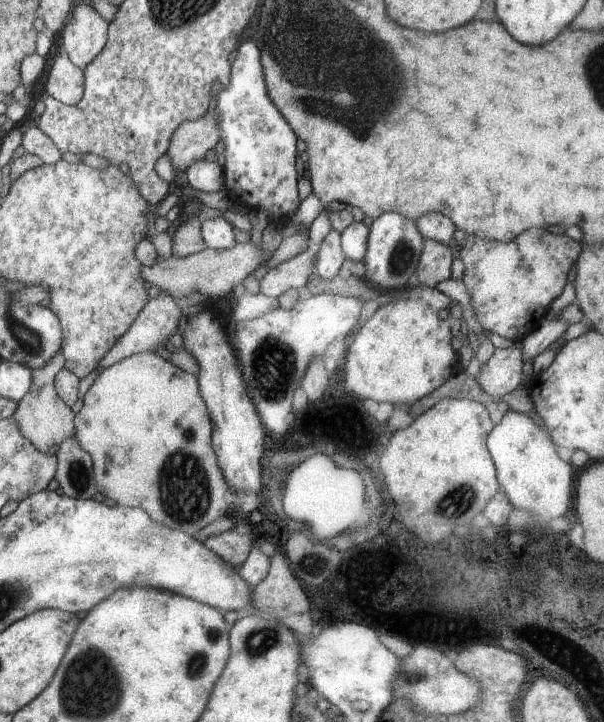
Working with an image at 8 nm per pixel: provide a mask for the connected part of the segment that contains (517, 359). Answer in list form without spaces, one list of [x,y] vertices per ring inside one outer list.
[[[516,344],[509,348],[496,348],[492,356],[481,366],[479,381],[482,390],[494,399],[512,392],[523,381],[522,345]]]

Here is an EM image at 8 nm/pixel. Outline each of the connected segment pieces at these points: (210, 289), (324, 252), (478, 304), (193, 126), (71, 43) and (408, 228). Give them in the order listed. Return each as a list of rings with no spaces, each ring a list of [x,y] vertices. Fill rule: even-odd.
[[[251,241],[236,243],[226,250],[206,248],[200,252],[178,258],[171,255],[168,259],[159,259],[151,267],[143,266],[141,275],[147,285],[156,285],[175,299],[184,302],[193,292],[199,293],[203,299],[213,296],[225,296],[233,288],[253,273],[265,258],[261,247]]]
[[[332,229],[319,244],[320,248],[317,252],[314,275],[332,280],[338,274],[346,257],[341,247],[340,235],[341,233],[336,229]]]
[[[538,228],[521,232],[514,240],[506,244],[497,240],[483,239],[479,236],[466,235],[466,244],[460,250],[460,257],[465,264],[463,283],[471,294],[471,303],[475,322],[469,327],[474,330],[488,330],[504,338],[520,341],[529,332],[536,330],[544,321],[546,313],[554,299],[562,294],[567,281],[571,280],[575,262],[582,250],[582,244],[570,240],[568,236],[556,236],[542,232]]]
[[[211,108],[202,118],[184,120],[178,125],[167,150],[176,174],[185,171],[194,161],[204,159],[206,153],[215,148],[221,138],[218,121],[216,108]]]
[[[80,4],[69,15],[69,21],[60,30],[63,48],[70,60],[81,69],[104,48],[109,23],[92,4]]]
[[[385,212],[374,219],[370,227],[367,251],[364,257],[366,267],[362,281],[374,286],[376,289],[402,288],[408,283],[408,278],[417,269],[425,239],[421,235],[417,222],[405,217],[399,212]]]

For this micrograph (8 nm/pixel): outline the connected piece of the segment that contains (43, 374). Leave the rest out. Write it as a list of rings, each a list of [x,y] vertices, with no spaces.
[[[62,352],[57,353],[41,369],[33,370],[33,381],[30,390],[18,402],[18,406],[12,414],[17,421],[19,432],[28,439],[40,452],[55,455],[60,443],[70,437],[75,438],[75,414],[71,406],[68,406],[56,392],[53,383],[55,374],[65,367],[65,358]]]

